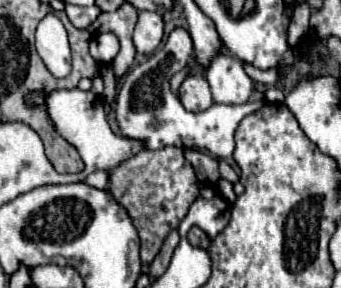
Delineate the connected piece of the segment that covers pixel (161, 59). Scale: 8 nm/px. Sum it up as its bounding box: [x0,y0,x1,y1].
[116,30,264,160]

